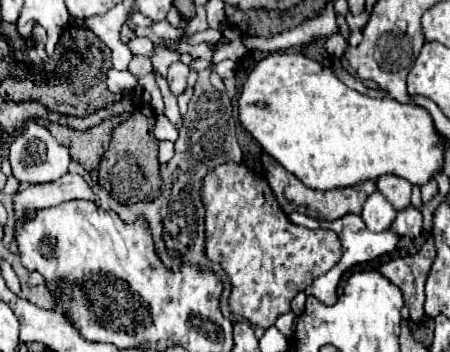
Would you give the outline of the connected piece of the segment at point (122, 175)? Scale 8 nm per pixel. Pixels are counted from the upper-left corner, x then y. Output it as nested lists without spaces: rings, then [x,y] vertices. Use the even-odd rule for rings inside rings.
[[[139,108],[135,114],[131,114],[129,120],[115,126],[109,150],[103,154],[101,164],[99,164],[99,186],[109,188],[111,194],[119,202],[153,200],[163,190],[163,182],[159,174],[159,160],[157,160],[159,140],[153,136],[155,122],[147,112],[151,110]]]

